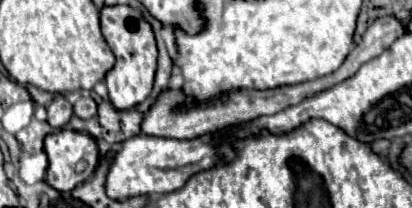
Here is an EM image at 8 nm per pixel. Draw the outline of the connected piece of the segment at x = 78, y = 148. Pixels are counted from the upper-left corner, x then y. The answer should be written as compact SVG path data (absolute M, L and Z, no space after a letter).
M58 130L54 134L48 134L44 140L44 150L48 154L48 176L46 182L56 188L58 192L70 192L78 184L86 182L90 174L98 166L98 146L92 136L74 132L74 130Z

